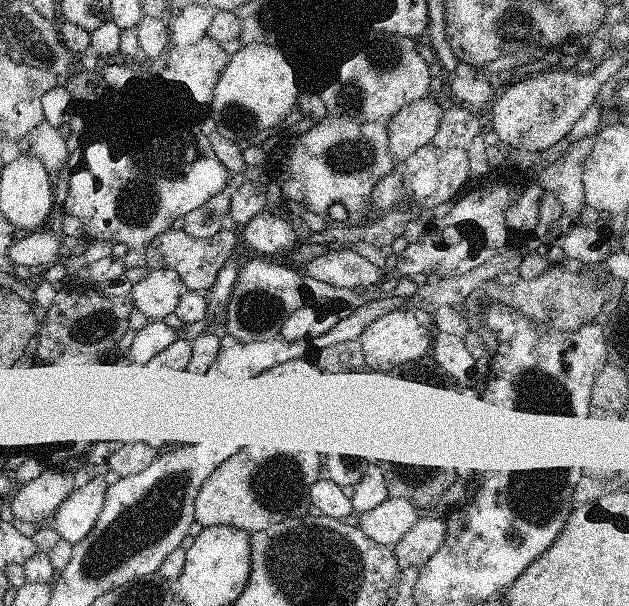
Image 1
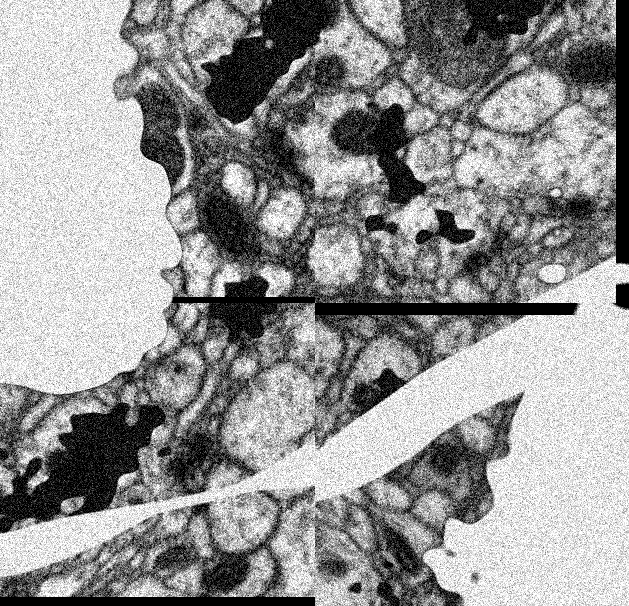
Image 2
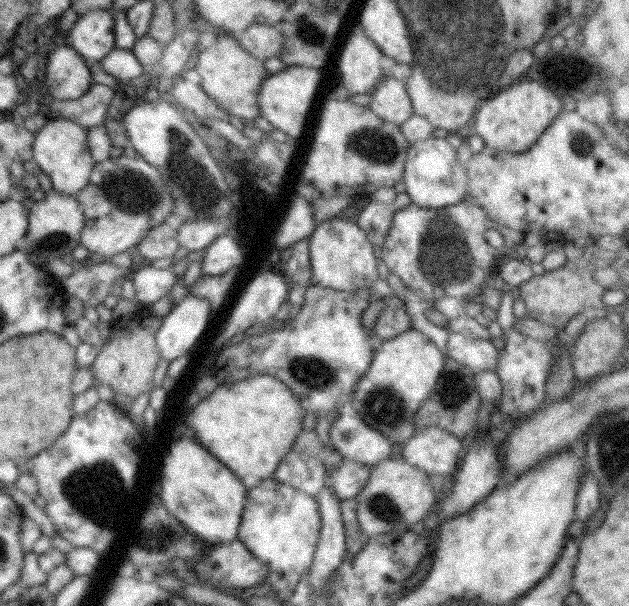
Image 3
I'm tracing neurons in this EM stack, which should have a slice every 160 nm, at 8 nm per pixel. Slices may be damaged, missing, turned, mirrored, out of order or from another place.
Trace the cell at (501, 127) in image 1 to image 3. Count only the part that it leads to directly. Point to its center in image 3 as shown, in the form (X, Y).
(514, 121)

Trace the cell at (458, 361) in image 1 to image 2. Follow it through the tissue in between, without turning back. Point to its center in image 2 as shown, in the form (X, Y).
(478, 437)

